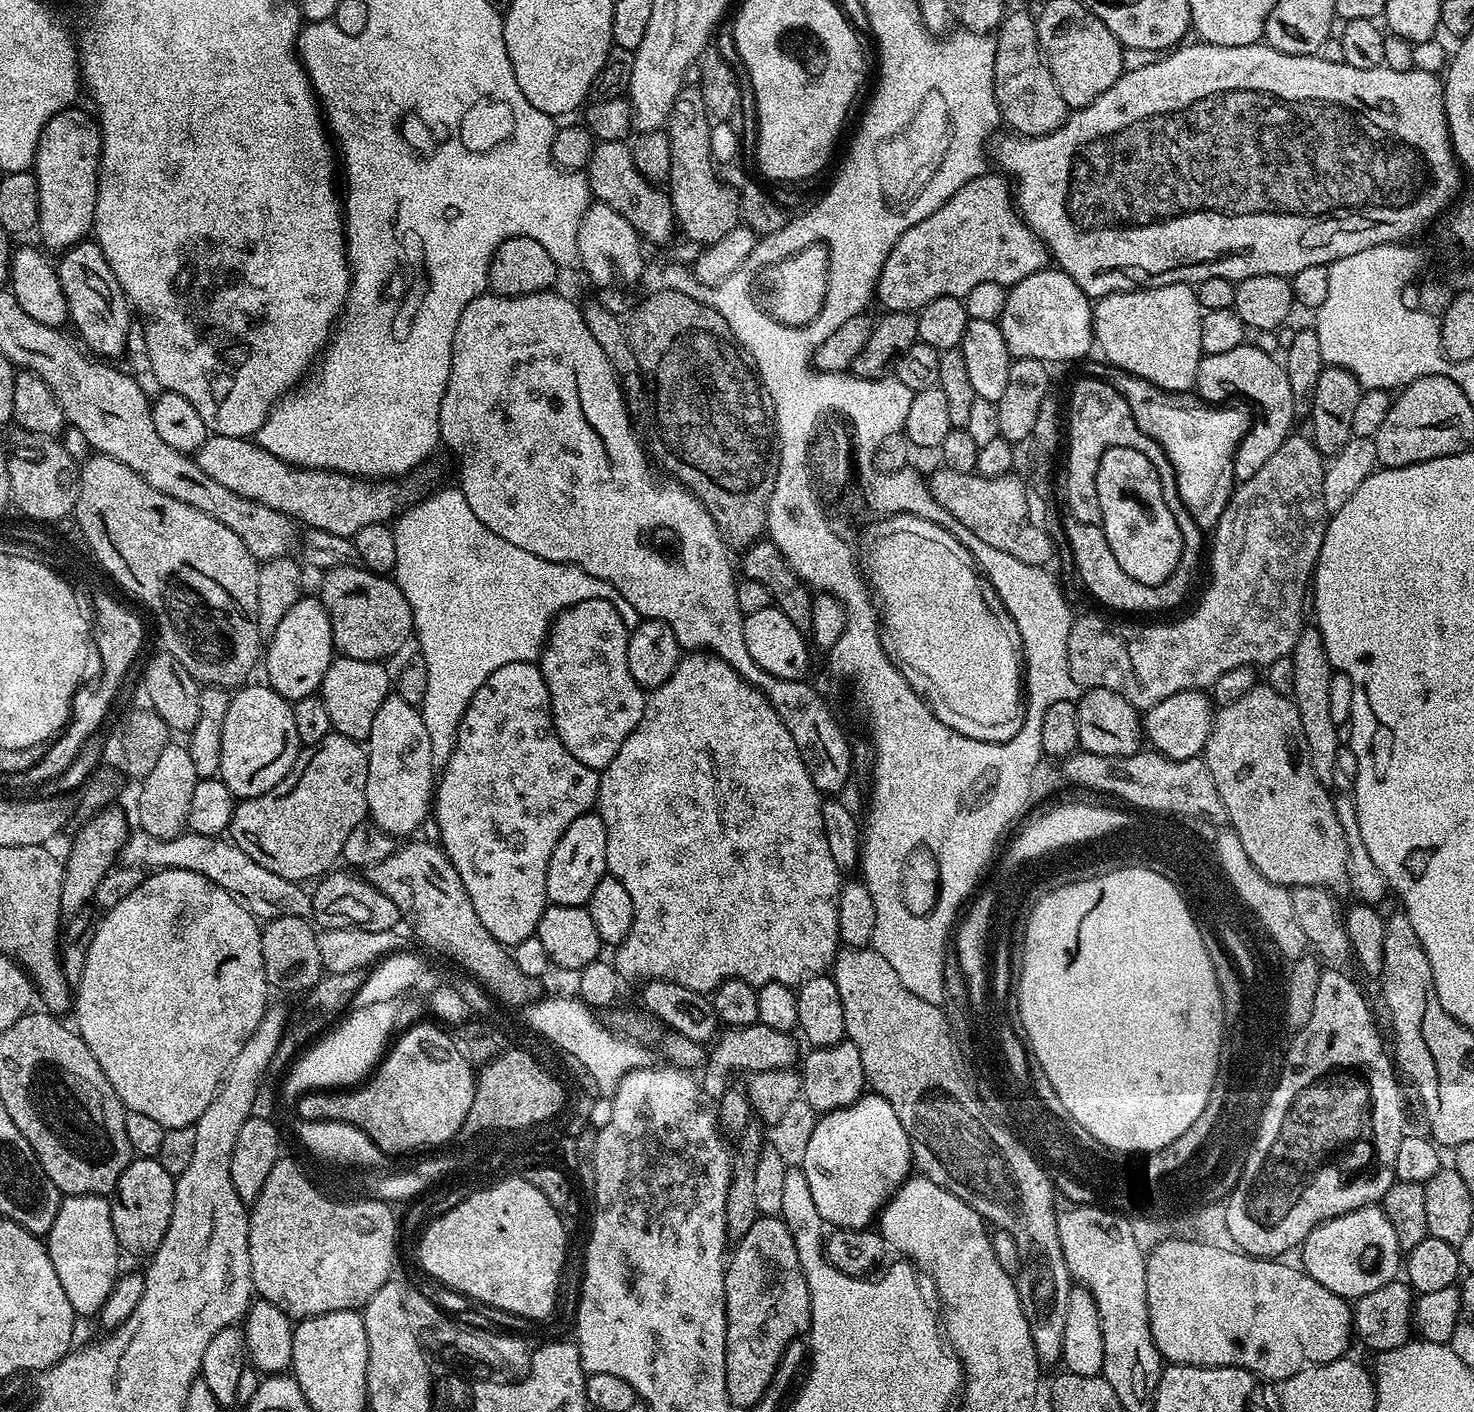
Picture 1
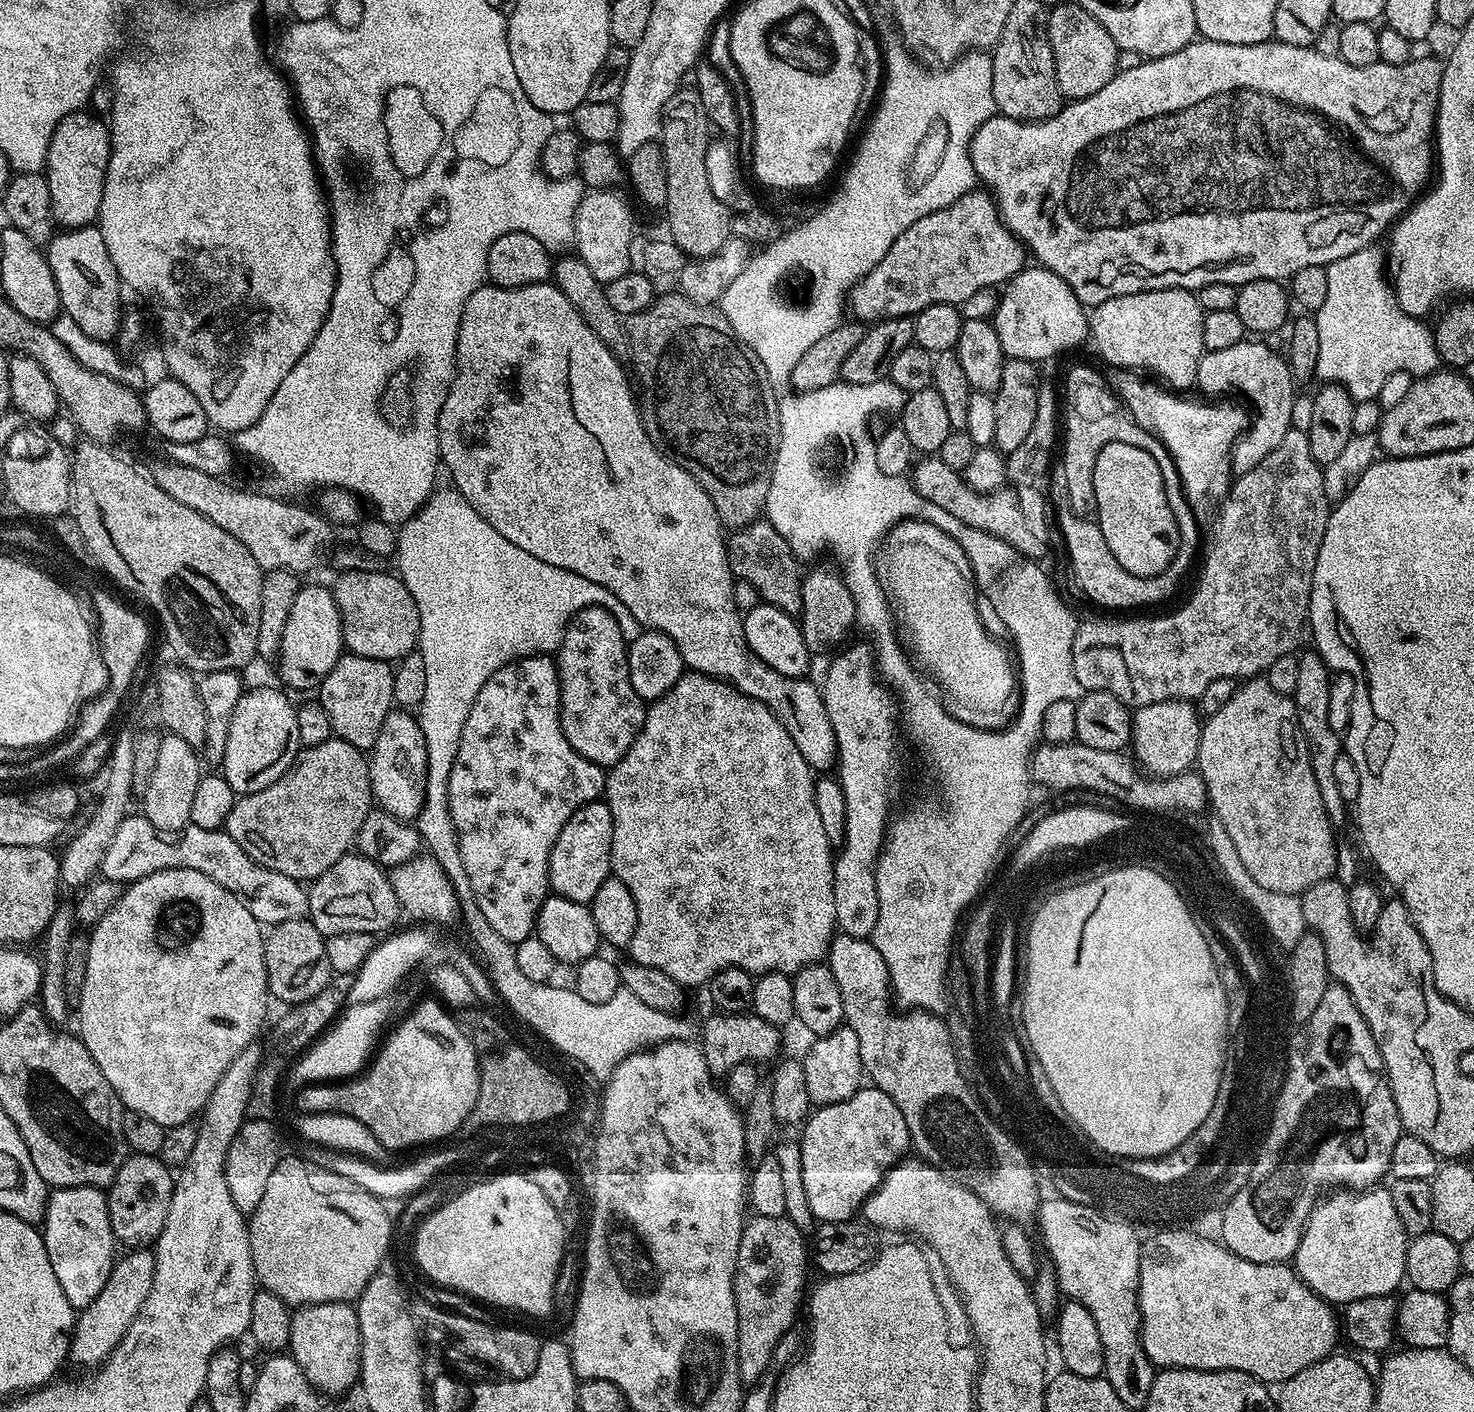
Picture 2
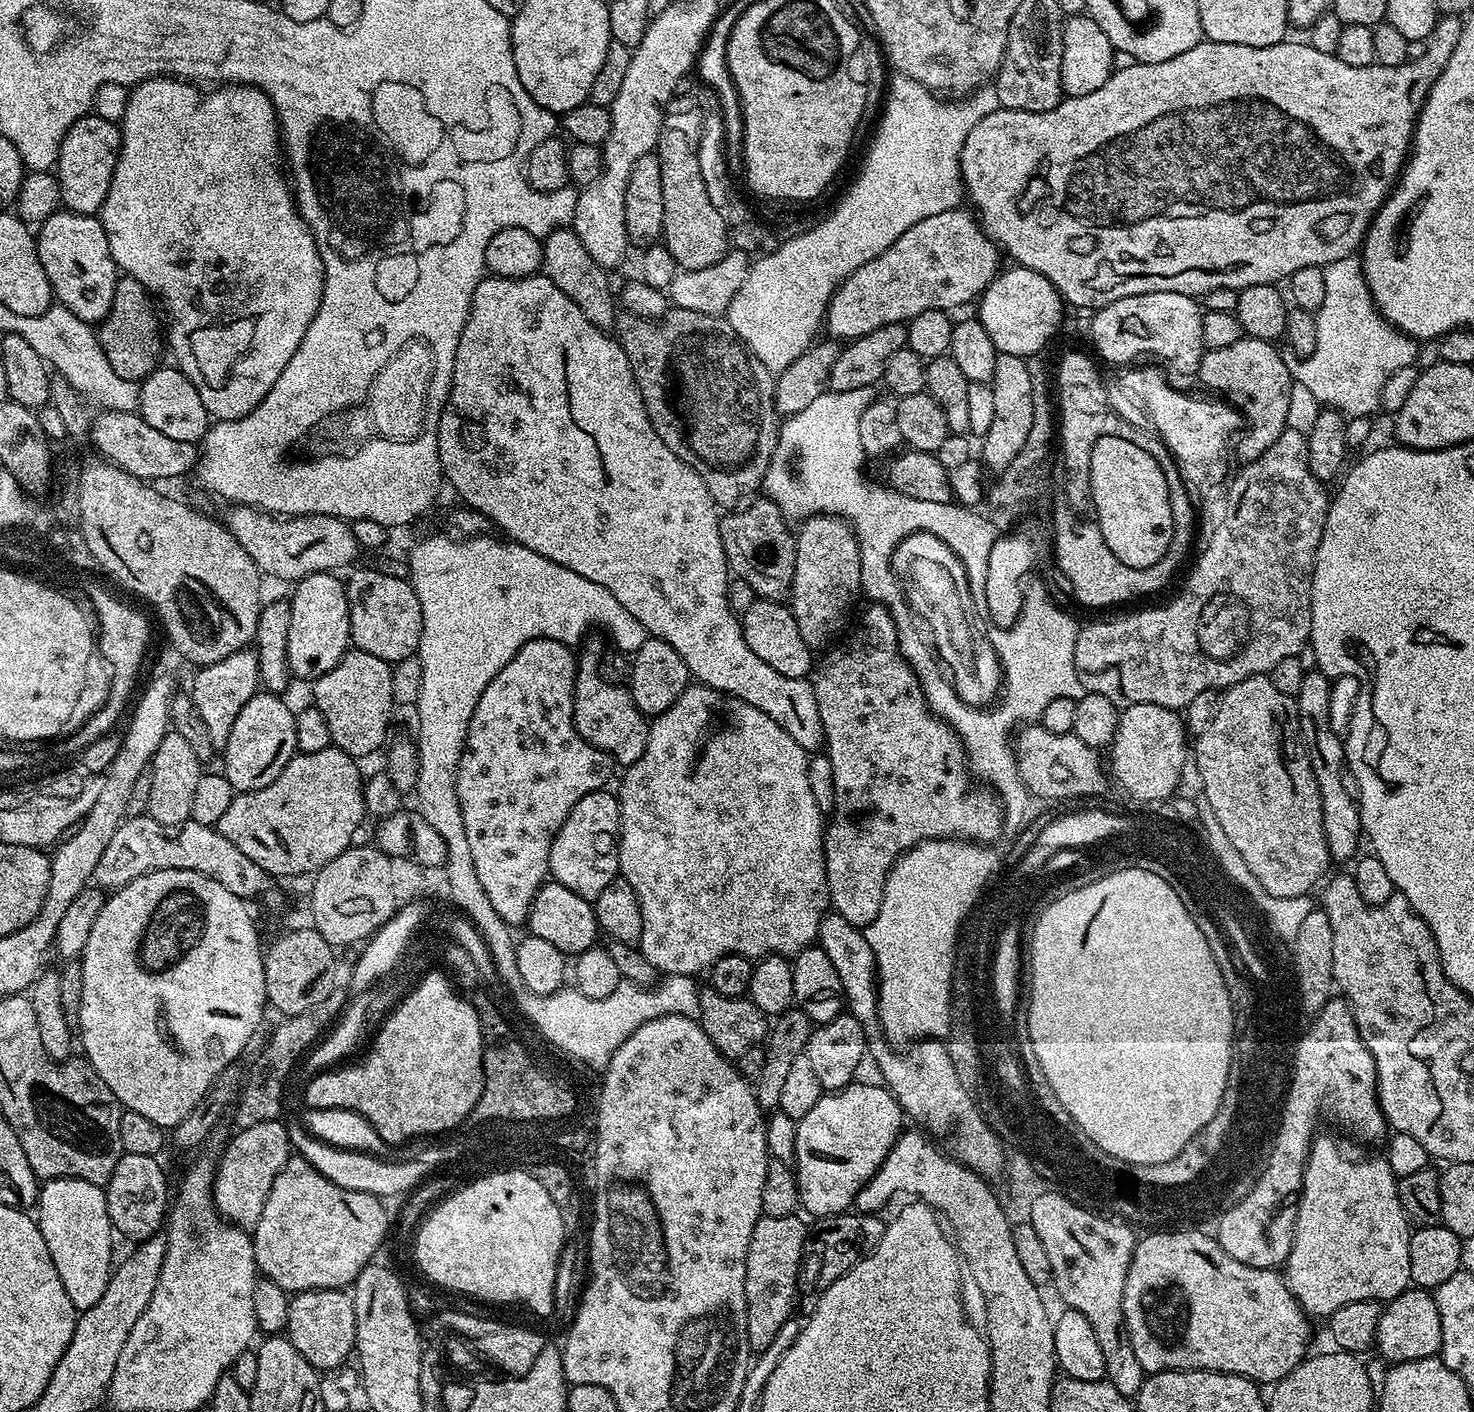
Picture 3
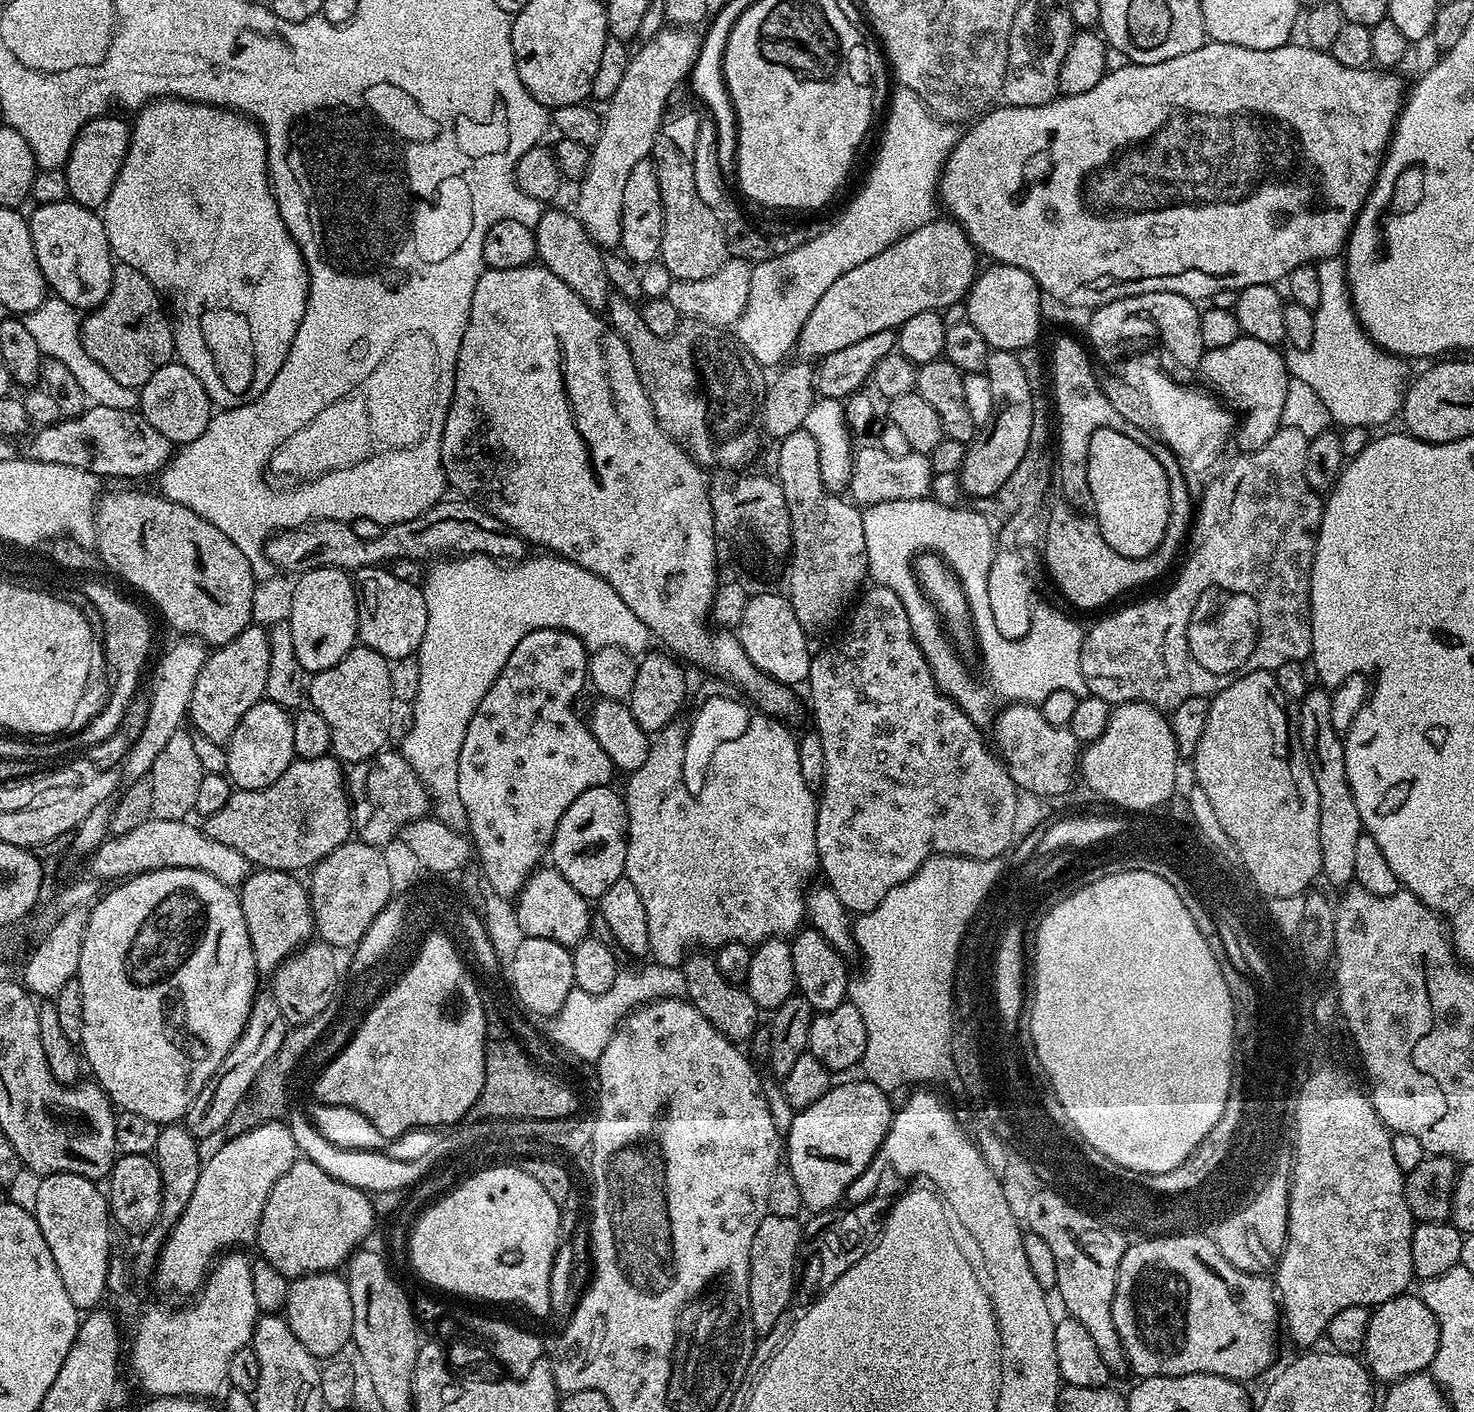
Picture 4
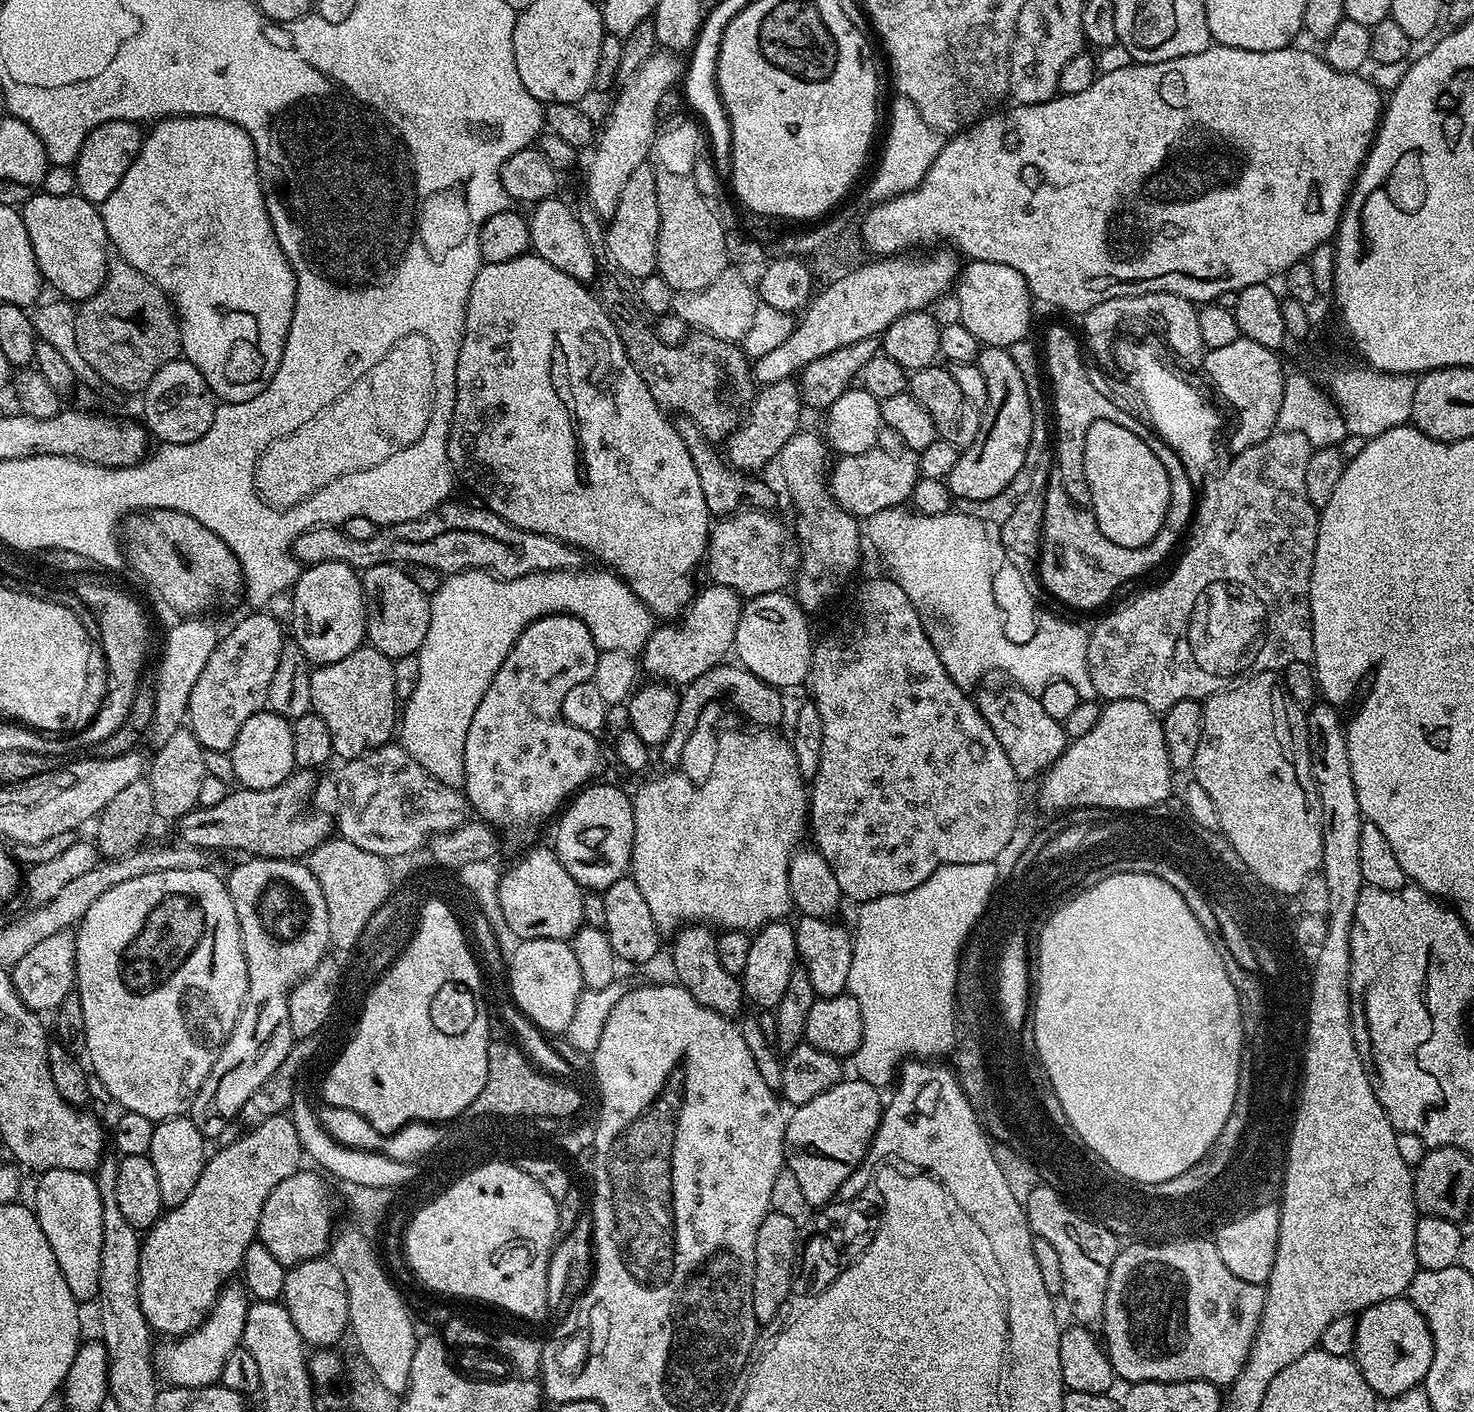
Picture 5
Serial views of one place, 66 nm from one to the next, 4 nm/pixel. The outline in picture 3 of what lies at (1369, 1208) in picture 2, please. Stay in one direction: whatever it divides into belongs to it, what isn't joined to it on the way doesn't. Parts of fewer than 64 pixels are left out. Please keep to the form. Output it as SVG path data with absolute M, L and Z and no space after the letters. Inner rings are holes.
M1324 1134L1317 1135L1312 1141L1312 1149L1308 1152L1308 1165L1304 1167L1304 1187L1300 1189L1296 1206L1296 1229L1292 1239L1292 1249L1286 1261L1286 1279L1288 1288L1296 1296L1296 1301L1304 1307L1309 1317L1327 1318L1338 1310L1338 1306L1346 1306L1346 1302L1362 1302L1363 1300L1378 1300L1387 1302L1402 1294L1410 1286L1410 1238L1412 1232L1406 1214L1402 1210L1402 1202L1398 1198L1397 1176L1390 1170L1387 1159L1383 1155L1368 1156L1365 1160L1355 1160L1344 1153L1344 1148L1336 1140Z

